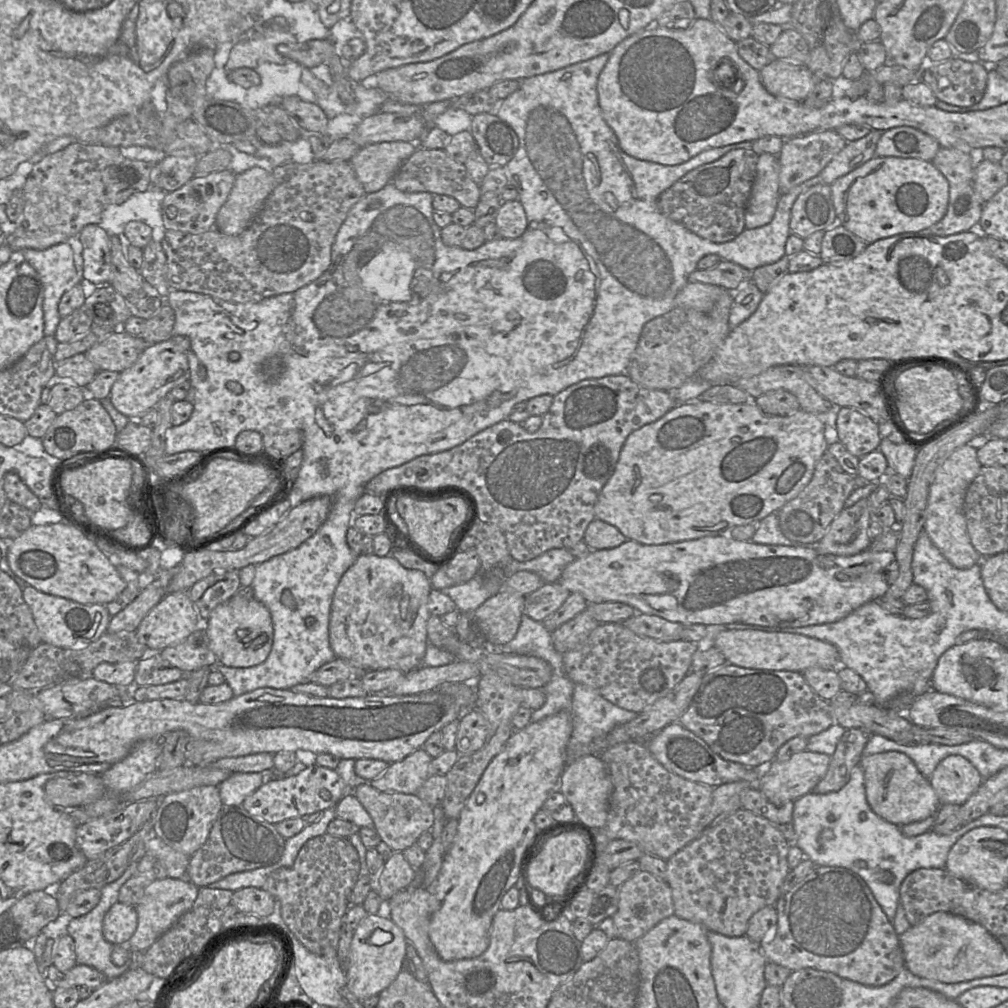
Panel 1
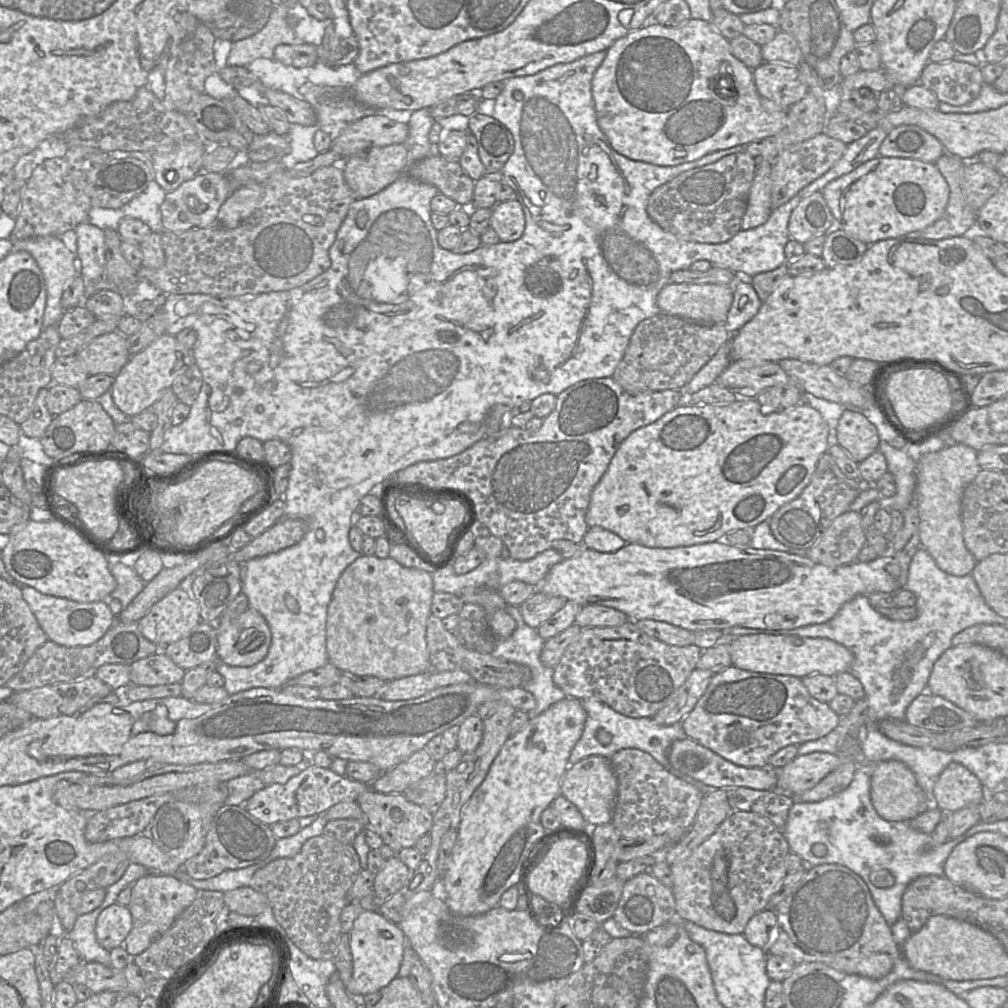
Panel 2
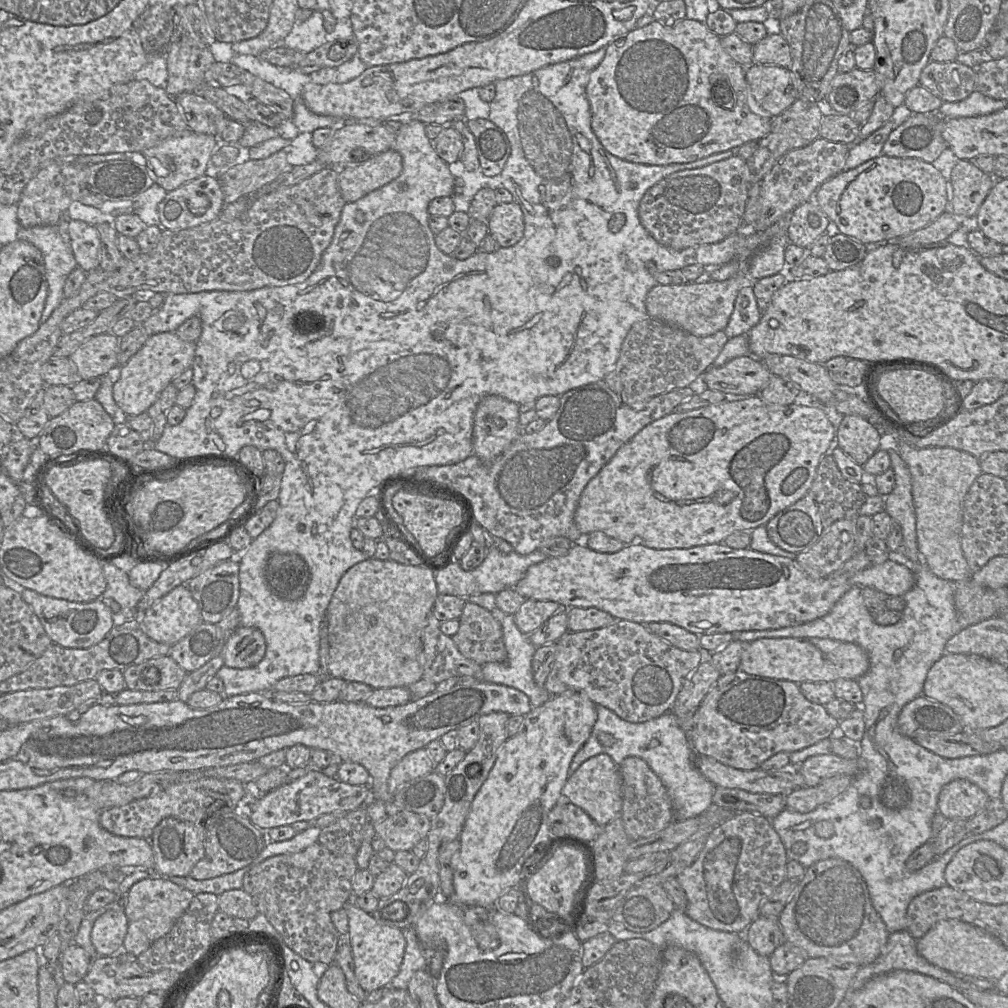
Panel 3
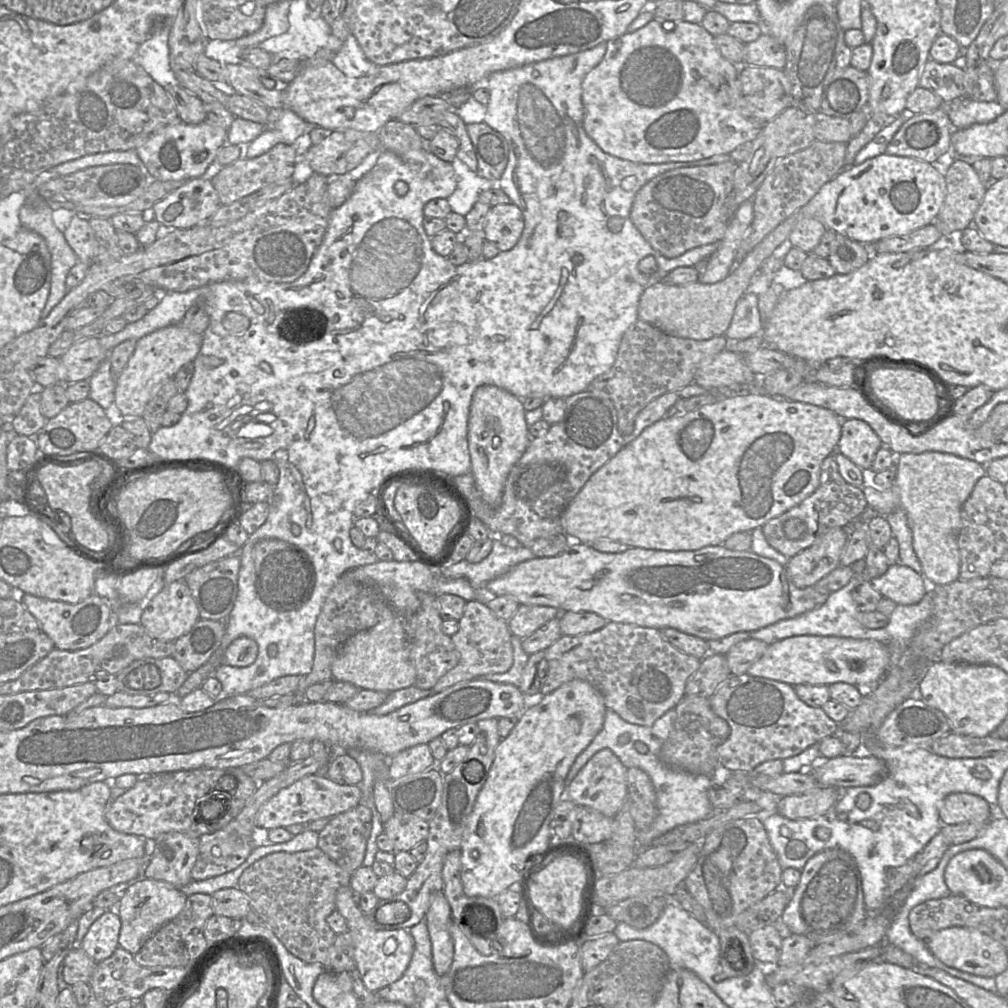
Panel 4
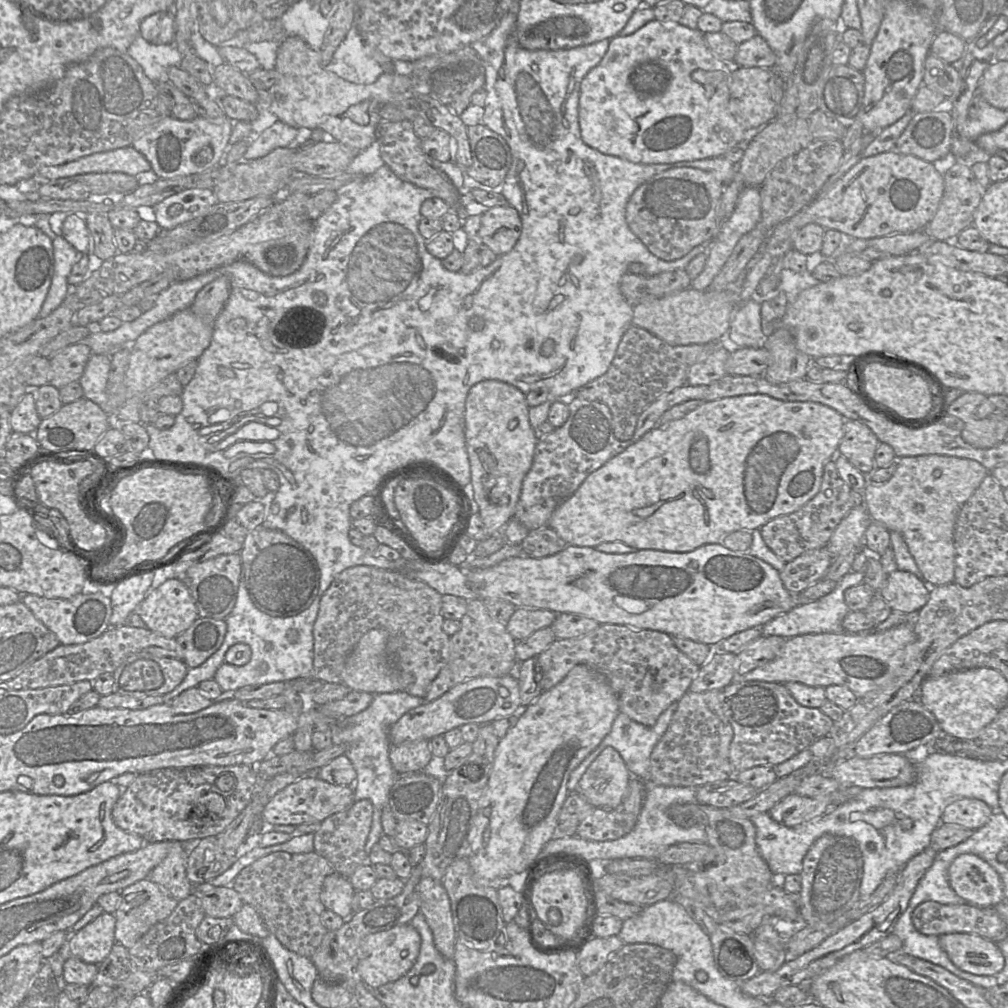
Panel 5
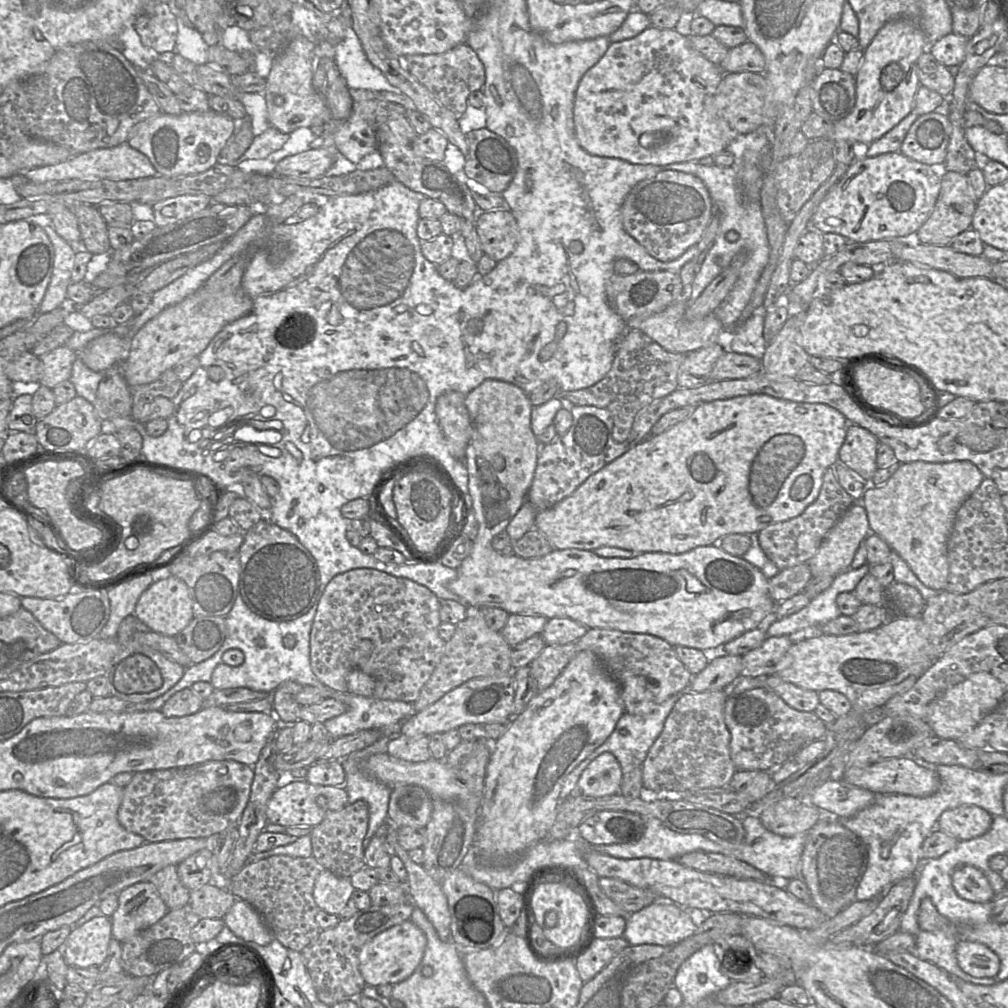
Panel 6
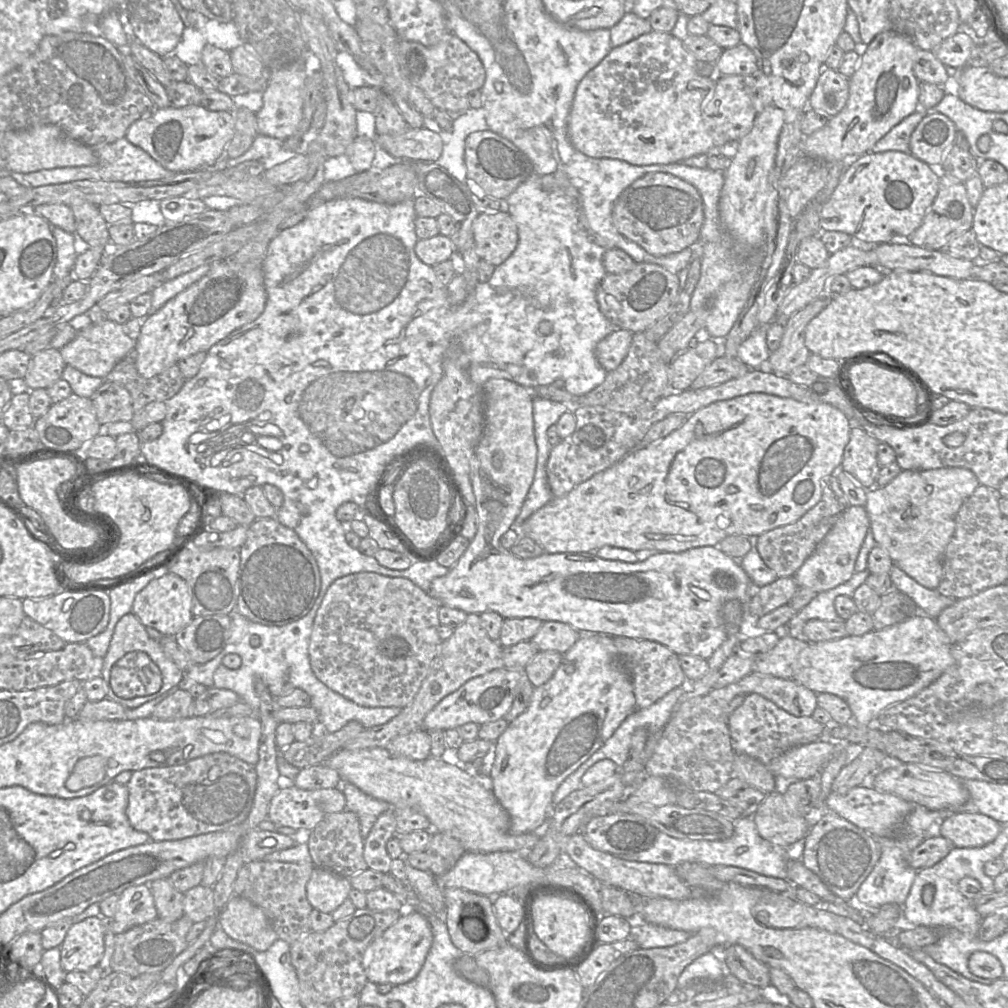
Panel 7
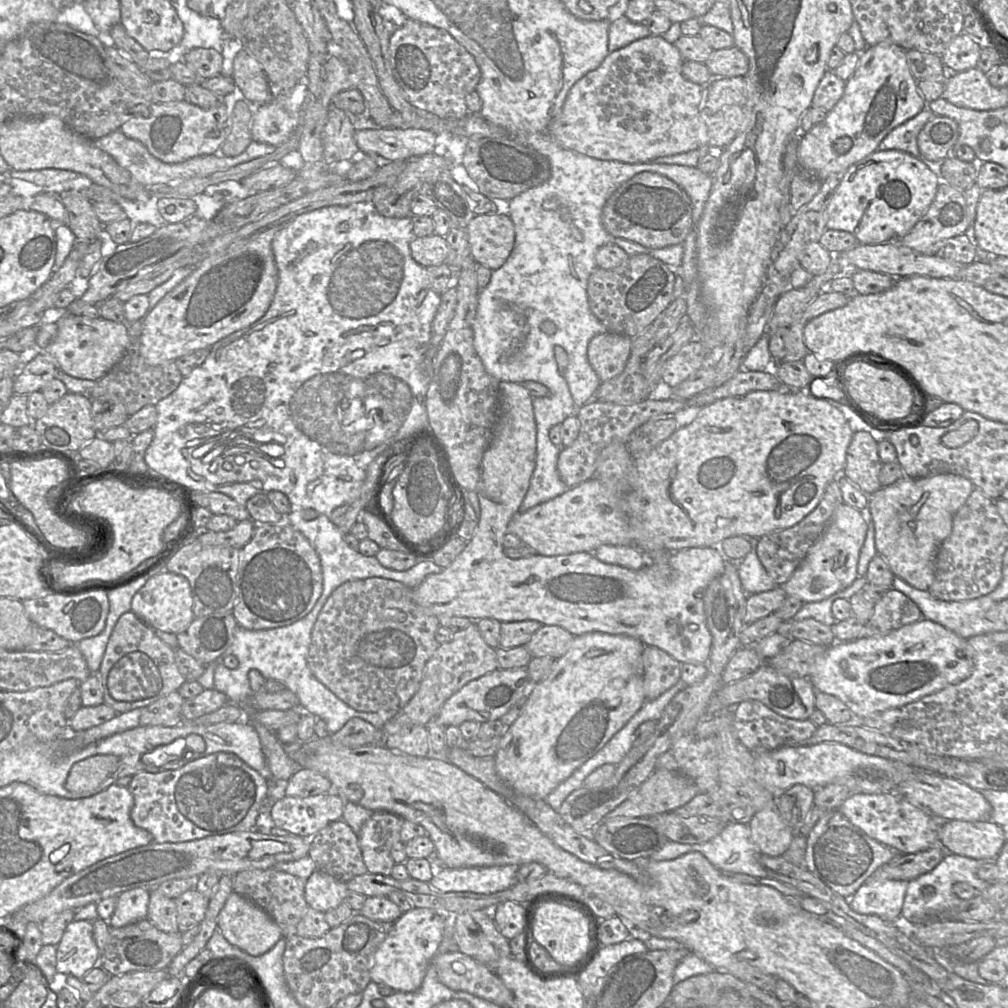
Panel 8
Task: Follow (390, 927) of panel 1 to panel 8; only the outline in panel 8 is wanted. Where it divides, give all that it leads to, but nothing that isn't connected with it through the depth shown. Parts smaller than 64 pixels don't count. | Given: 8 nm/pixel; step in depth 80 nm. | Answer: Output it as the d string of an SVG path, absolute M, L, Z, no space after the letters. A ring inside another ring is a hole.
M316 870L306 881L304 897L309 907L326 913L345 900L347 891L346 882ZM418 907L402 913L374 954L370 969L371 981L378 985L385 984L395 991L416 991L422 985L426 970L438 952L447 927L447 917L452 916Z

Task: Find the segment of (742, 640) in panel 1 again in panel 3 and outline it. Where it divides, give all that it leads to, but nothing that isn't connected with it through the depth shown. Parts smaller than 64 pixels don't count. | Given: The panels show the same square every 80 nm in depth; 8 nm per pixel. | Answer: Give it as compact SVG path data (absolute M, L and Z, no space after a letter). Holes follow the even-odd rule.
M759 638L743 645L739 669L757 676L788 680L800 684L802 682L834 682L837 679L858 680L869 668L866 652L857 644L823 638Z

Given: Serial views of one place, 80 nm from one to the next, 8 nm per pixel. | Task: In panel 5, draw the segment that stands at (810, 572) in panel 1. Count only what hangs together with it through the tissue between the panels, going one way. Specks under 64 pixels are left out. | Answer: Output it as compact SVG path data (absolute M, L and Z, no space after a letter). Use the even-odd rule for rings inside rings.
M722 543L703 545L689 552L668 552L661 550L643 549L630 553L612 554L598 551L595 547L580 547L567 545L562 551L542 558L512 557L488 568L467 570L468 583L477 598L486 600L506 600L517 608L548 609L558 614L576 613L587 616L599 624L620 624L633 629L650 629L665 632L670 636L688 638L697 642L708 644L714 649L723 640L749 628L761 628L765 623L778 615L789 612L795 605L795 596L790 593L782 583L780 572L769 563L751 555L748 551L734 551L726 548ZM897 569L887 576L878 595L894 611L918 613L927 603L930 592L915 574Z

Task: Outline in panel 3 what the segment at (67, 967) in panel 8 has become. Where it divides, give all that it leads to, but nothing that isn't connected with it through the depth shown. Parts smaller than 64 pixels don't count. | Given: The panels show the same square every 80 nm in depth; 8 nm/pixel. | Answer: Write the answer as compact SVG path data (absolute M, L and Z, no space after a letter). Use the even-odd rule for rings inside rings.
M110 909L99 916L91 931L91 941L97 956L111 956L121 951L128 930L124 909Z

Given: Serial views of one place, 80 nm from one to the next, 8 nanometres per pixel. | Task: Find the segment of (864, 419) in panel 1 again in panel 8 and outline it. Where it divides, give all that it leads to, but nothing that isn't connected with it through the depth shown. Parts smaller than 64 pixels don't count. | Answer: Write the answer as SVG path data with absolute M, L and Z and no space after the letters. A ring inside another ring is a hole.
M867 431L855 432L846 452L843 475L867 497L879 490L883 463L878 453L879 441Z

